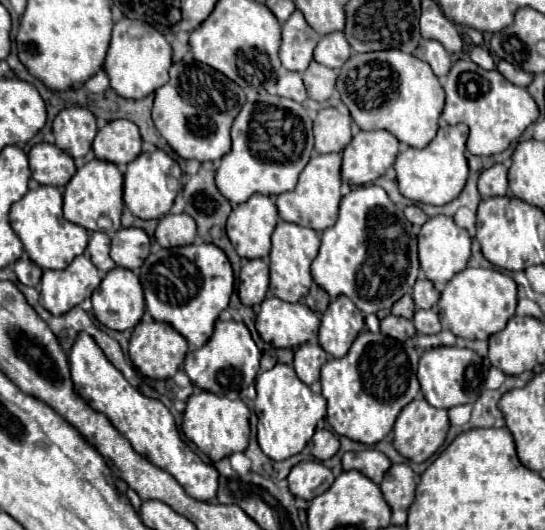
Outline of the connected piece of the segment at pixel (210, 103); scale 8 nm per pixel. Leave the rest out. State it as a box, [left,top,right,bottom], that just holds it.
[153,63,245,161]

